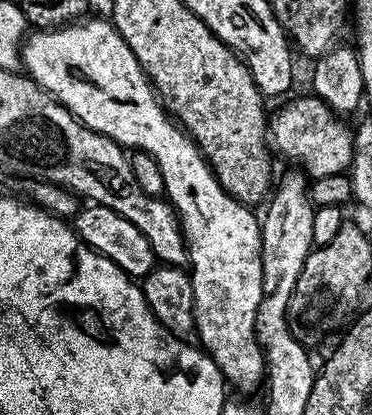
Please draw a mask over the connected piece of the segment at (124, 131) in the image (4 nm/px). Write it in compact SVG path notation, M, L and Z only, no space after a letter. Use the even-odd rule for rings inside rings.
M98 17L88 20L75 20L73 24L64 25L61 29L31 32L22 47L22 65L25 72L82 125L87 125L92 131L112 139L127 150L142 149L152 155L152 159L156 159L160 175L164 175L165 200L174 206L178 222L182 224L196 313L200 318L200 325L202 321L204 331L202 339L206 343L205 352L214 360L222 373L223 381L231 390L250 389L257 381L259 384L266 375L266 355L260 340L264 275L260 255L262 226L259 218L251 206L241 205L235 197L228 195L228 191L224 191L224 187L220 187L197 143L162 108L154 86L146 78L136 55L132 55L132 47L128 47L128 43L124 43L124 39L116 31L113 21L101 21Z

